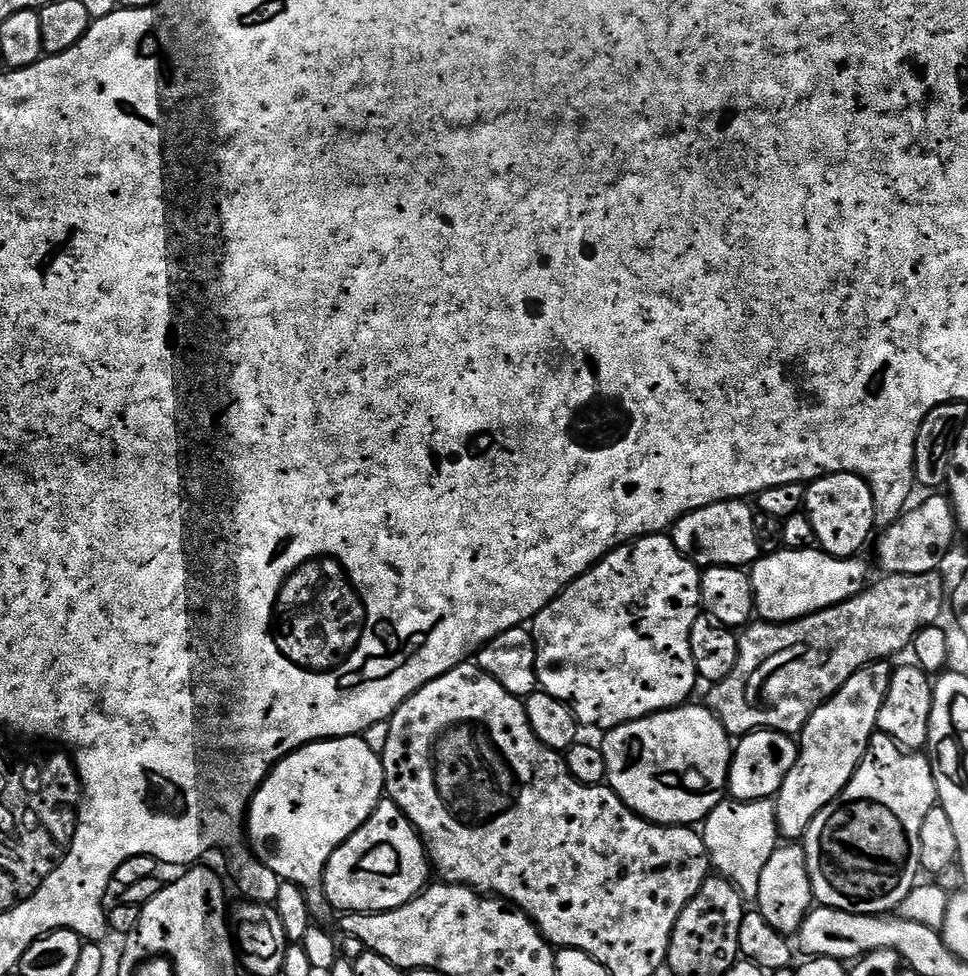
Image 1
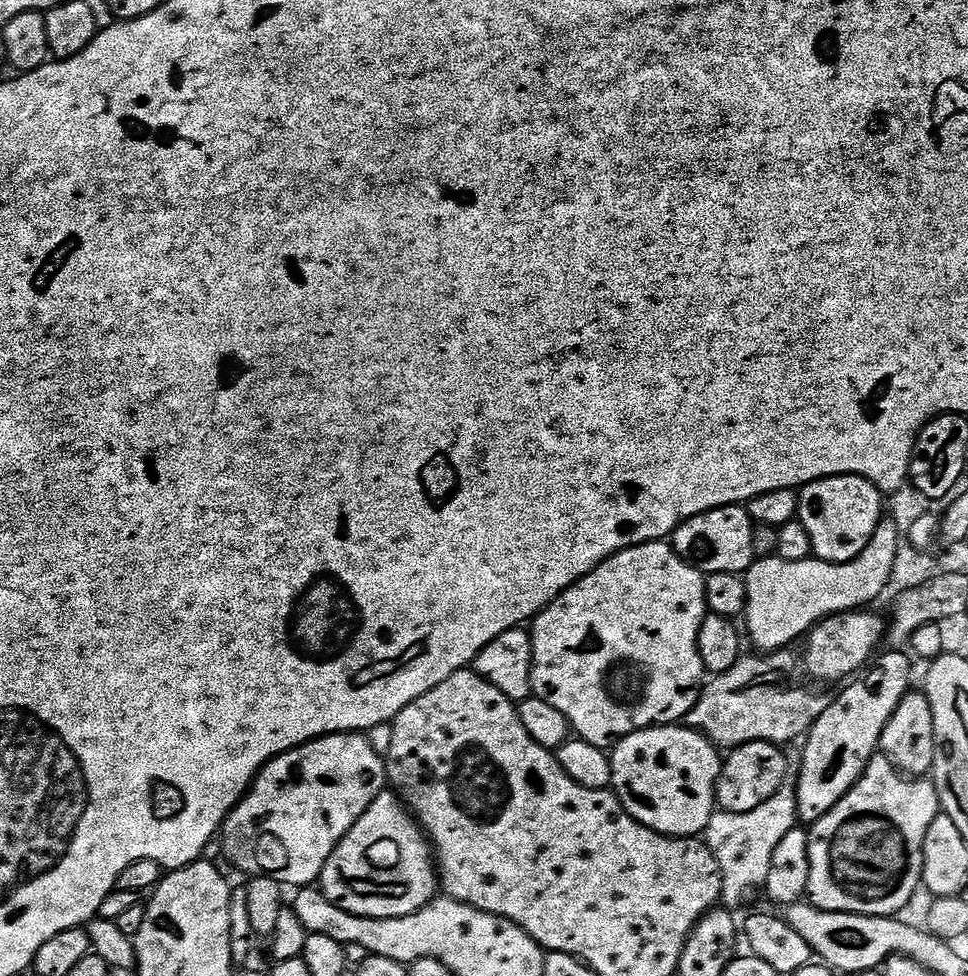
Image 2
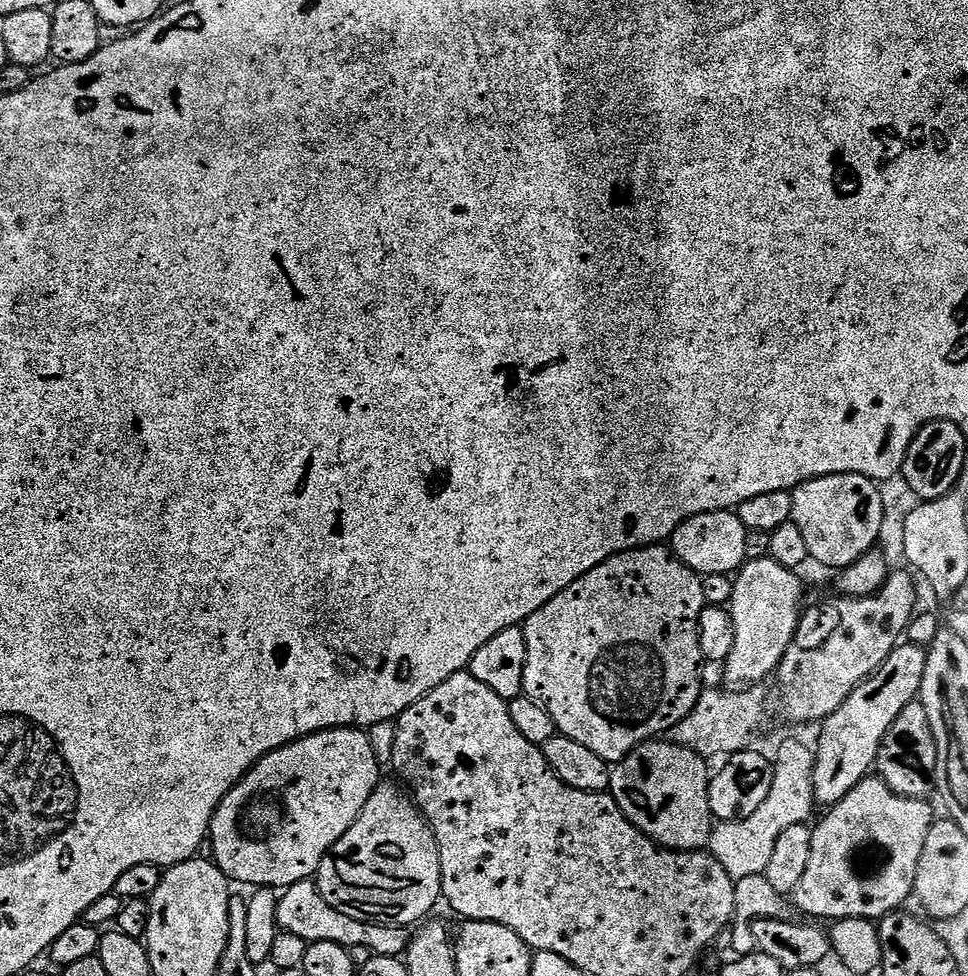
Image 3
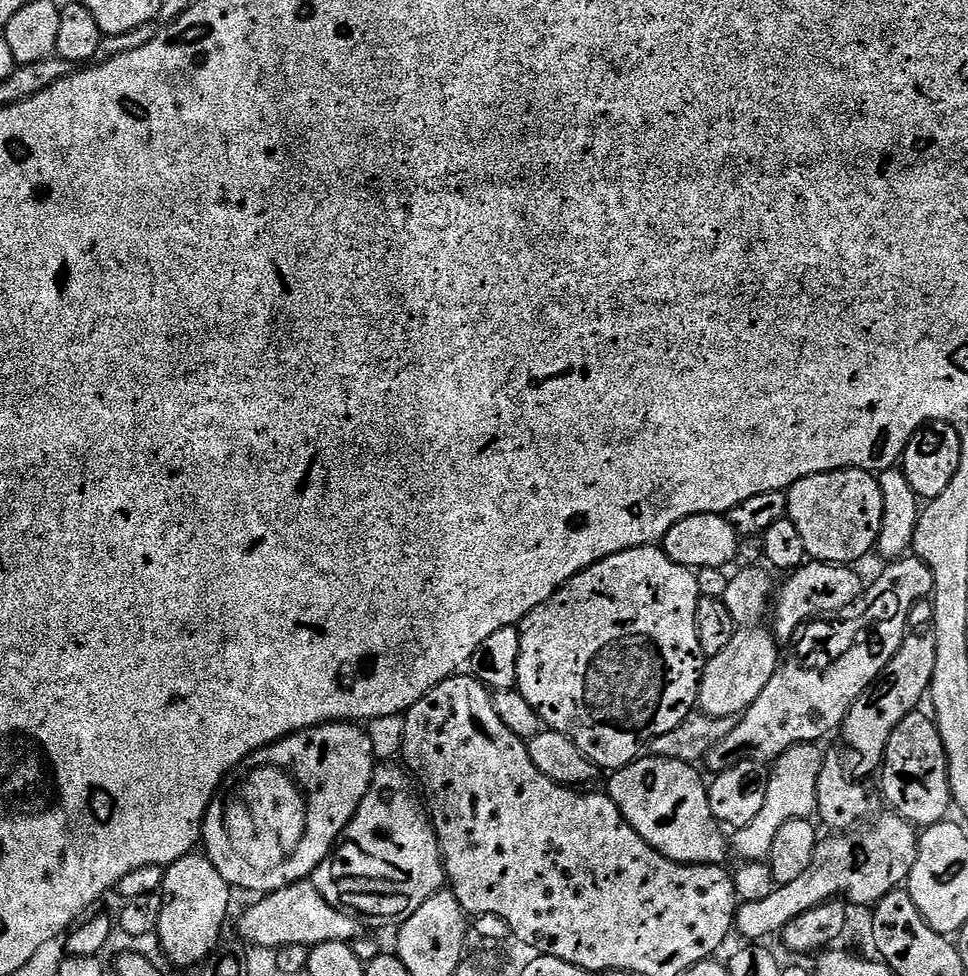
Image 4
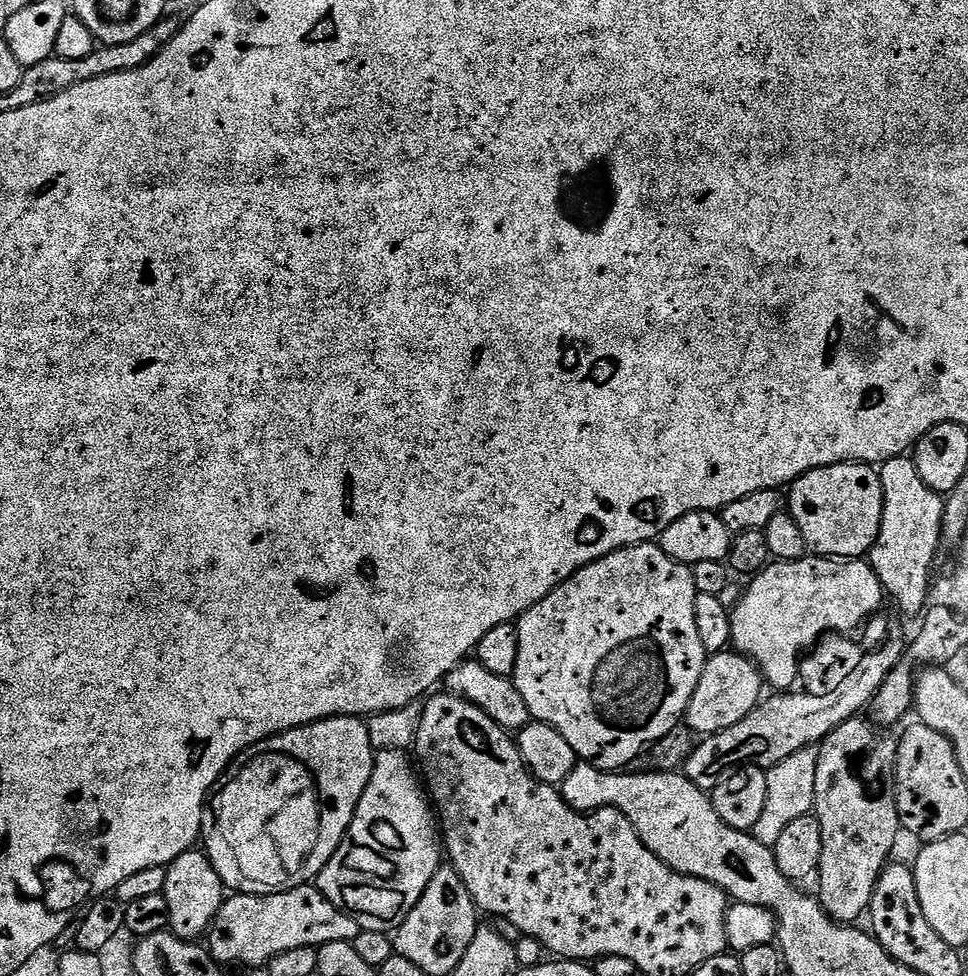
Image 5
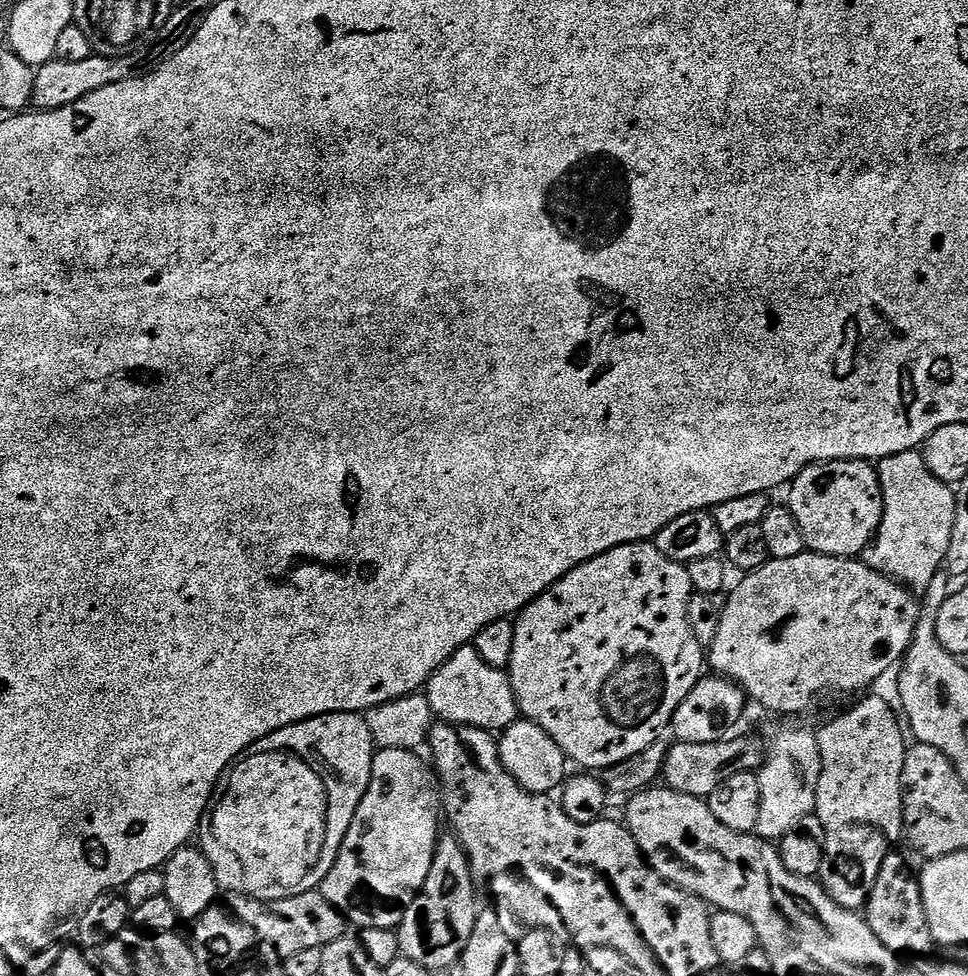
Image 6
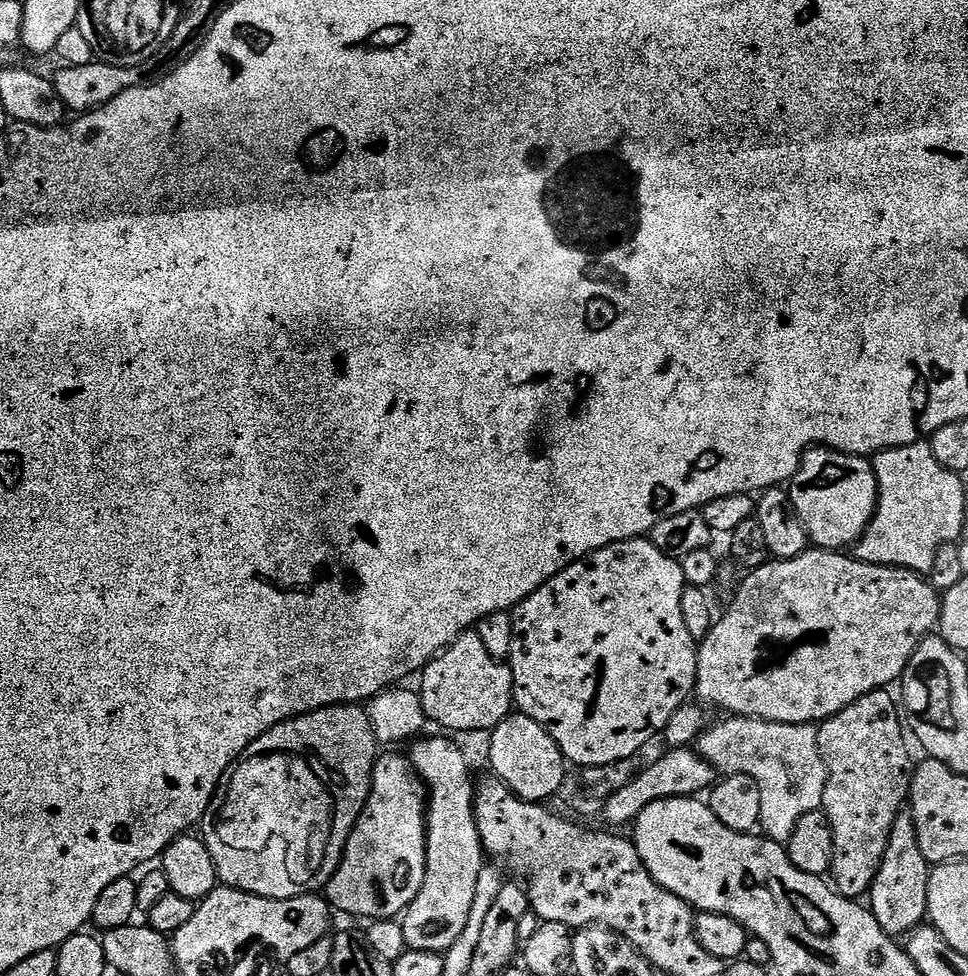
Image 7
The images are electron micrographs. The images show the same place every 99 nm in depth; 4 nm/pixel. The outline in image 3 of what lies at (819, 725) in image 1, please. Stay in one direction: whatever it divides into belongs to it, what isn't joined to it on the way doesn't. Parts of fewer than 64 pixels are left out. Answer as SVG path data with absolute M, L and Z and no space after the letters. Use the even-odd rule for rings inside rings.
M897 644L876 673L859 684L850 698L823 721L820 741L814 744L814 798L817 805L837 804L875 769L880 747L894 718L898 718L898 714L920 695L927 656L927 651L917 644Z

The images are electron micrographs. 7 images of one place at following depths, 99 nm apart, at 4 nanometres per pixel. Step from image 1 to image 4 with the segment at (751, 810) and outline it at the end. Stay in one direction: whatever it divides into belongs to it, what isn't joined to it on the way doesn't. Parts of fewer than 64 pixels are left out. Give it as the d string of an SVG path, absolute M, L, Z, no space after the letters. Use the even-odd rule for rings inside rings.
M819 743L799 744L786 750L771 765L766 786L766 802L762 802L762 810L758 810L754 822L745 828L737 828L731 833L730 848L744 859L744 862L764 862L770 854L770 846L774 846L774 837L786 822L794 822L794 818L803 820L817 815L818 774L822 774L822 766L826 752L820 749Z

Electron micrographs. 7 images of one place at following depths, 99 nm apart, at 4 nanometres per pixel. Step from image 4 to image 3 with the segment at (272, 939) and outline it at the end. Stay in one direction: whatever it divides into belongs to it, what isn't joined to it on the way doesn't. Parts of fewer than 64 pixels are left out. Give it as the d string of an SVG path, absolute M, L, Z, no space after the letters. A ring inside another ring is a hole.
M303 880L297 884L283 889L280 901L277 904L277 922L279 931L298 934L298 938L314 942L338 942L343 948L352 946L366 946L374 956L398 956L403 957L408 951L410 932L408 928L391 928L390 926L378 926L370 922L357 922L354 918L341 914L334 910L326 898L317 892L312 880Z

